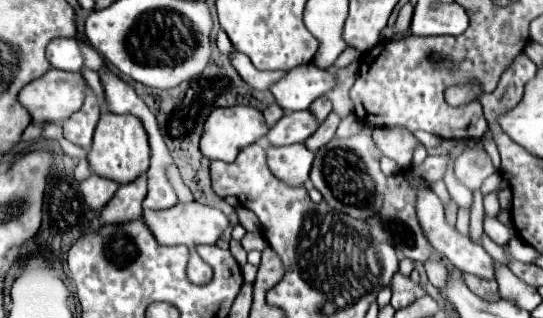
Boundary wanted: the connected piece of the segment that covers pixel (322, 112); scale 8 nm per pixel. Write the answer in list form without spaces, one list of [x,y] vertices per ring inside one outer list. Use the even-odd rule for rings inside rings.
[[[318,97],[318,99],[310,105],[310,113],[312,113],[320,123],[328,117],[330,111],[332,111],[332,105],[330,105],[330,101],[324,99],[324,97]]]

